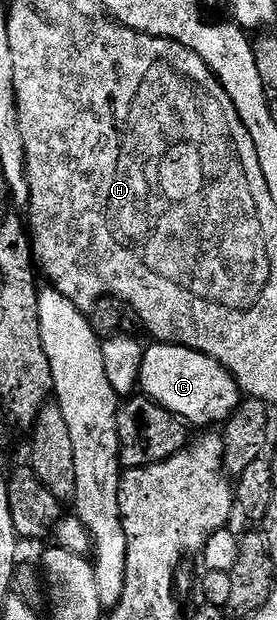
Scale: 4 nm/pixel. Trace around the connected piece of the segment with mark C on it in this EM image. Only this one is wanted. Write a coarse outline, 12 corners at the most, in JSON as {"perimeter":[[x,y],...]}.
{"perimeter":[[183,345],[143,352],[140,389],[190,427],[244,400],[216,359]]}

